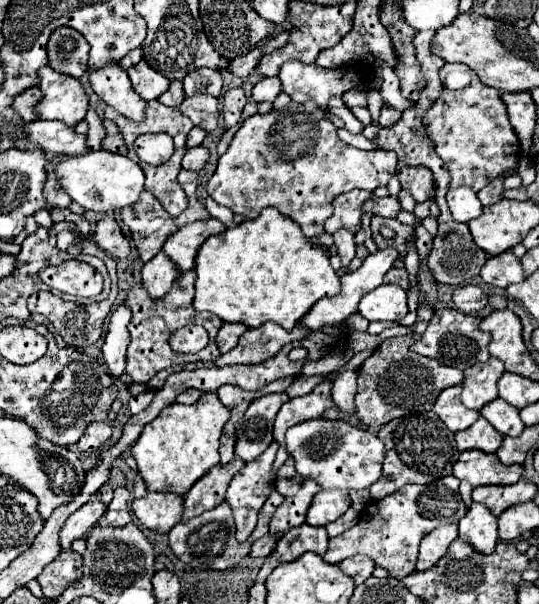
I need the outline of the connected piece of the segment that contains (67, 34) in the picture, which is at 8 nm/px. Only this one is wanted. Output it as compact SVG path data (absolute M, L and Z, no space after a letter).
M59 27L51 33L47 53L49 53L49 65L55 67L57 71L63 71L77 79L87 71L89 43L79 31L71 27Z

